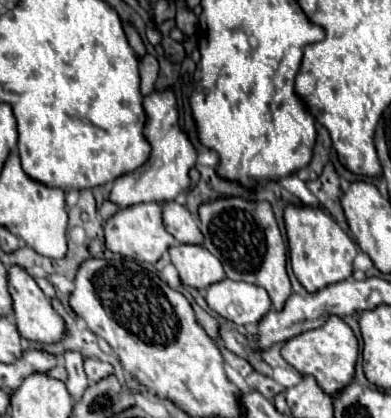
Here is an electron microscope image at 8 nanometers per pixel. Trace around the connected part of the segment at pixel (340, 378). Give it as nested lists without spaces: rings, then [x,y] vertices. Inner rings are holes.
[[[331,316],[321,328],[309,330],[305,334],[299,334],[297,338],[291,338],[285,342],[281,356],[303,376],[313,376],[321,390],[327,396],[337,396],[345,384],[351,384],[355,376],[355,364],[359,356],[359,342],[353,334],[353,330],[339,318]]]

